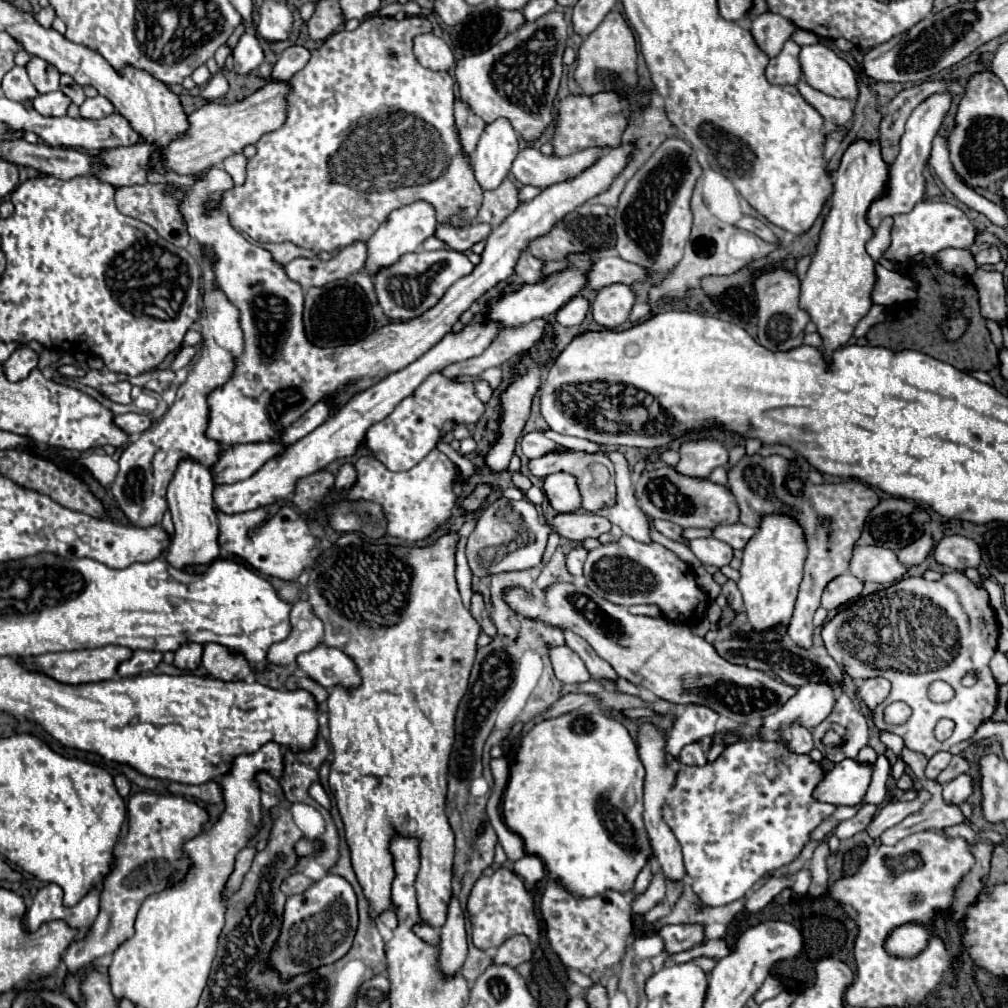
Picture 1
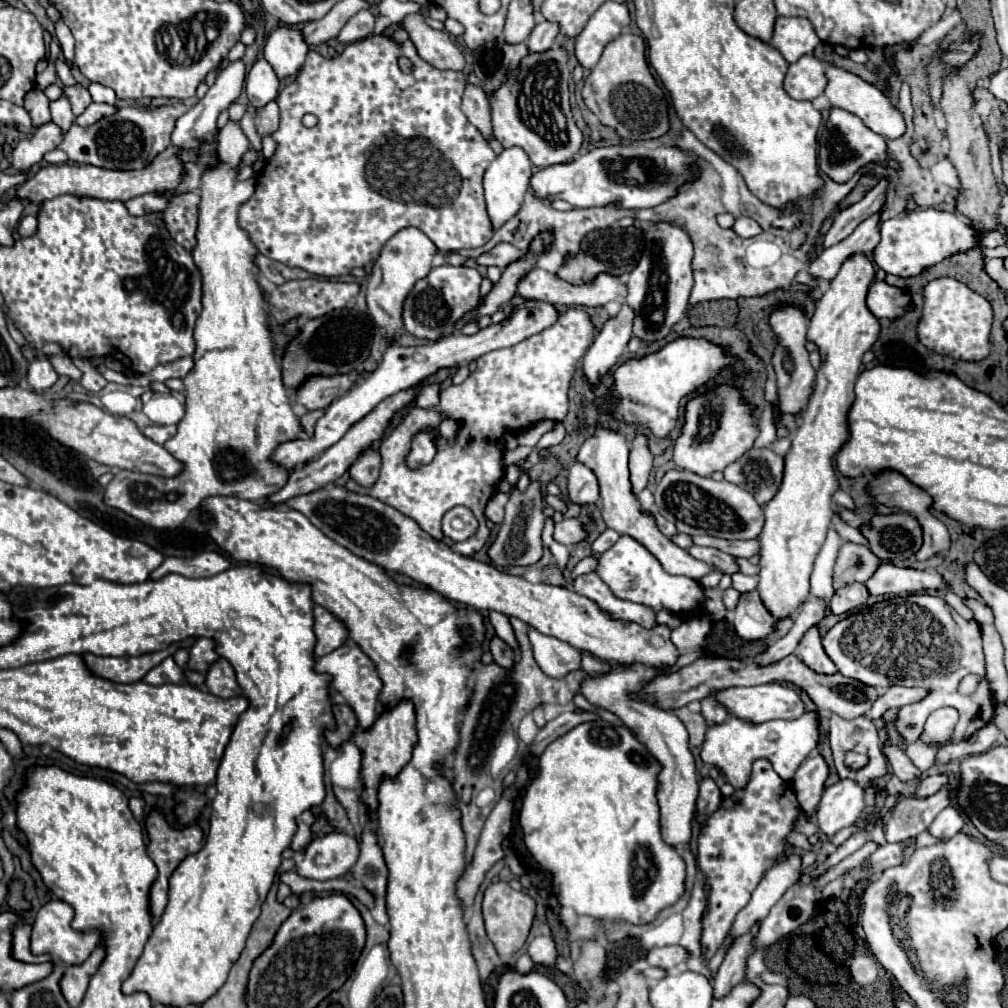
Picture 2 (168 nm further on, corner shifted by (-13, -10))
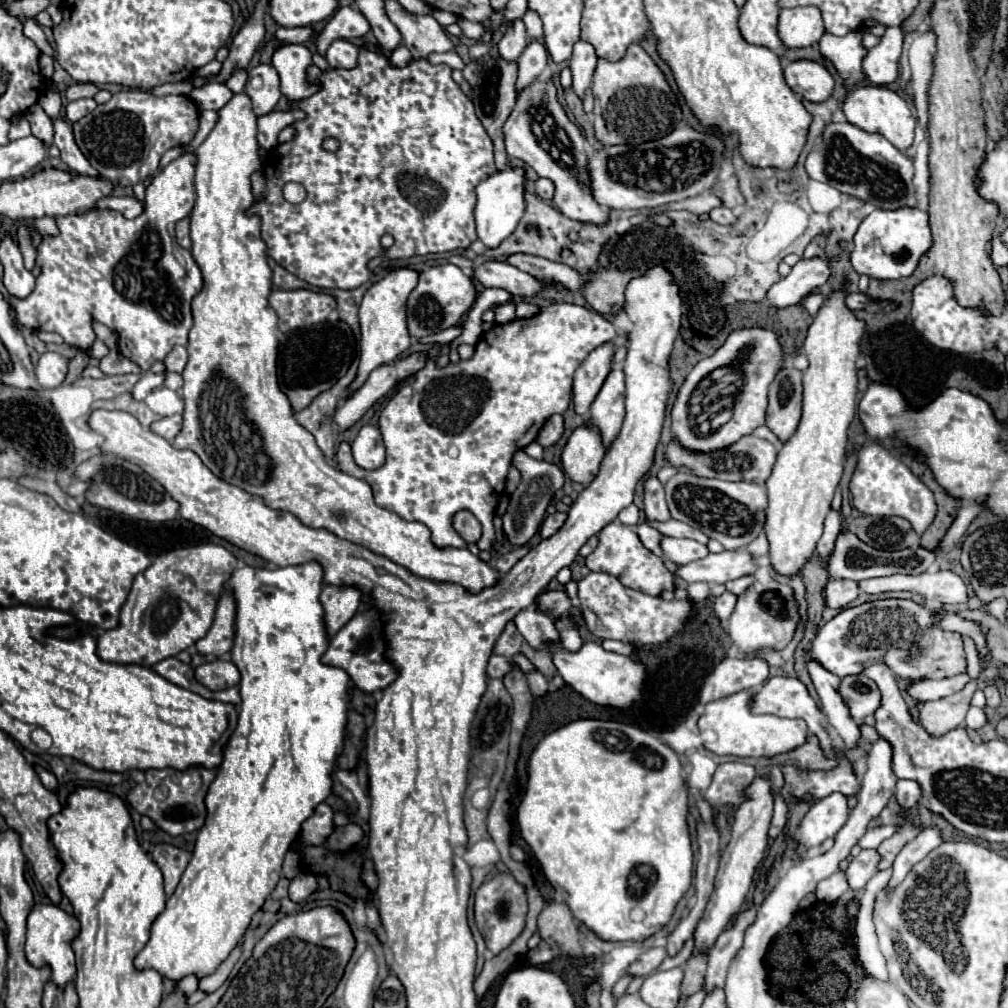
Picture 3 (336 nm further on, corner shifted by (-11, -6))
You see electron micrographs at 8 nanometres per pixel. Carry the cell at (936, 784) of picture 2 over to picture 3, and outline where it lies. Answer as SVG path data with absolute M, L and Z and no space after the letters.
M897 779L895 795L901 809L915 809L921 799L921 785L913 779Z

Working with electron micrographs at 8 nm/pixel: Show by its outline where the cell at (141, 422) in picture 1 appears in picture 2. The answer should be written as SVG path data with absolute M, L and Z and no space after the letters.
M151 425L151 427L143 429L143 433L145 433L149 439L153 439L155 443L161 443L161 445L171 437L169 427L161 427L161 425Z

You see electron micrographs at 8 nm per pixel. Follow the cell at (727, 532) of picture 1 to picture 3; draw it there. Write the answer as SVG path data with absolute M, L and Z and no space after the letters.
M669 519L669 523L649 523L649 525L653 525L663 535L669 535L669 537L689 537L689 539L695 539L699 543L707 543L709 541L709 537L705 537L705 533L697 531L695 527L689 527L687 523L675 521L675 519Z

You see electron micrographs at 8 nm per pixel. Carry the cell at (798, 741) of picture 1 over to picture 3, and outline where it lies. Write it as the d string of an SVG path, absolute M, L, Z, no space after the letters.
M749 903L749 909L739 911L733 925L729 929L725 929L719 935L719 939L715 941L713 949L709 951L709 967L707 967L707 973L705 973L707 991L711 991L713 987L725 985L729 963L735 957L735 953L741 949L745 929L755 921L755 917L757 917L757 905Z

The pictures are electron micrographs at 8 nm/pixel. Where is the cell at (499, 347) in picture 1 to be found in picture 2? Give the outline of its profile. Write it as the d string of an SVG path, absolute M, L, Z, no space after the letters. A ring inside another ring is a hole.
M569 307L567 311L559 313L555 325L543 329L541 333L535 333L513 347L485 353L477 359L475 371L461 385L449 385L441 391L439 405L429 409L421 409L417 405L407 407L401 423L381 439L379 453L383 467L373 487L361 487L349 479L347 489L359 495L371 495L385 505L395 507L403 515L415 519L419 527L437 541L443 539L443 515L457 505L469 507L479 521L479 529L471 539L455 543L453 551L461 555L475 555L489 539L485 505L497 493L497 483L505 475L505 435L523 433L543 419L565 419L569 411L567 393L571 379L595 337L597 327L593 325L589 313ZM445 417L459 423L459 429L451 441L443 439L439 433L439 425ZM417 433L433 433L437 453L431 463L411 469L405 463L405 457L411 447L411 439Z

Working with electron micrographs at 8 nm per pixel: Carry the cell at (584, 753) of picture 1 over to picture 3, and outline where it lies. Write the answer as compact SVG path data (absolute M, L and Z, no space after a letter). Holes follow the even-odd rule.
M577 719L569 725L559 727L553 733L545 735L539 741L539 745L535 747L535 751L529 759L529 781L527 781L523 801L517 809L517 821L519 821L521 835L523 835L525 843L531 847L533 855L539 859L547 881L557 891L565 893L565 903L571 909L571 913L605 941L643 941L649 935L661 931L669 923L675 905L687 893L687 889L691 885L693 851L691 851L691 839L689 839L689 829L687 829L685 817L687 817L687 785L681 777L681 763L679 763L677 753L637 725L619 723L619 721L597 721L597 719ZM639 869L645 871L641 875L637 873L639 881L645 881L645 891L641 895L633 895L635 891L631 891L631 887L629 887L631 885L629 877L631 877L631 871L639 871Z

